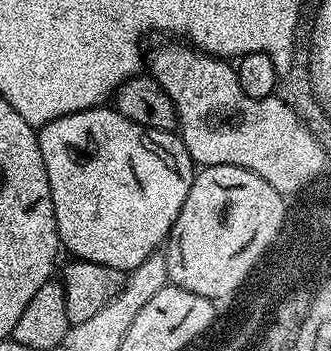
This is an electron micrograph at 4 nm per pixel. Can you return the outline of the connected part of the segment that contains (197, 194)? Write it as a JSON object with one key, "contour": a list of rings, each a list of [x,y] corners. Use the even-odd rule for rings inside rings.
{"contour":[[[204,166],[196,174],[189,189],[189,197],[185,197],[185,205],[182,206],[181,213],[167,237],[165,254],[168,280],[174,286],[212,301],[220,301],[219,299],[233,294],[236,290],[235,295],[264,256],[276,246],[280,238],[279,230],[287,219],[287,207],[283,203],[286,203],[284,196],[280,195],[277,189],[273,189],[269,181],[253,177],[251,171],[243,174],[243,171],[227,167],[212,170]]]}

